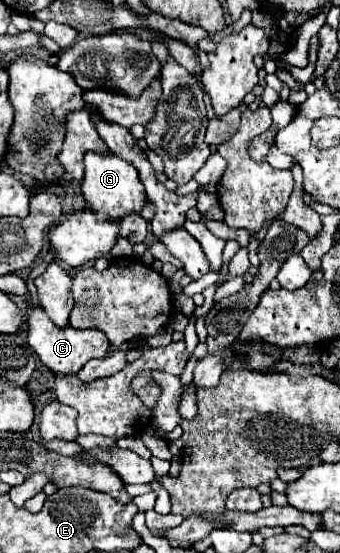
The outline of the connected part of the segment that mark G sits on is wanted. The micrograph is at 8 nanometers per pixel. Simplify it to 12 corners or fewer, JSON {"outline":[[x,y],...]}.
{"outline":[[112,152],[84,156],[82,196],[98,220],[140,212],[136,168]]}

